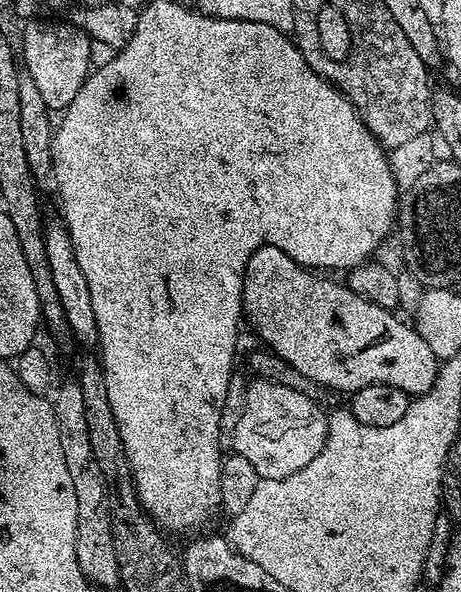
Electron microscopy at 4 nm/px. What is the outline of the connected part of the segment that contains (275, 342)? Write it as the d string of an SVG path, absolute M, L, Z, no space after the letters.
M263 247L250 257L250 261L246 265L246 273L244 274L244 315L246 316L247 326L249 323L256 330L257 337L264 342L261 344L279 359L286 361L294 369L298 369L298 373L310 377L310 381L326 385L331 391L353 393L364 386L381 383L382 385L390 385L397 389L402 389L410 397L425 395L436 383L438 358L431 351L426 341L419 335L415 326L408 324L407 327L398 316L392 315L396 313L393 313L389 308L380 307L377 303L371 303L368 299L363 299L358 293L351 291L343 282L335 283L332 279L319 279L316 275L319 274L313 273L309 268L300 266L299 263L295 263L285 251L277 247Z

